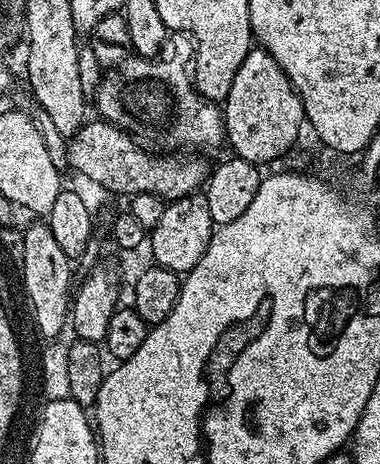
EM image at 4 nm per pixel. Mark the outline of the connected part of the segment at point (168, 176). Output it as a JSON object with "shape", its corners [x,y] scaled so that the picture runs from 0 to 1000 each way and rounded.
{"shape":[[[242,256],[221,265],[176,304],[176,351],[189,371],[226,375],[274,401],[284,418],[308,414],[324,427],[345,427],[382,414],[421,422],[434,435],[450,435],[518,412],[545,390],[553,353],[537,347],[545,343],[534,334],[492,323],[413,332],[284,261]]]}

